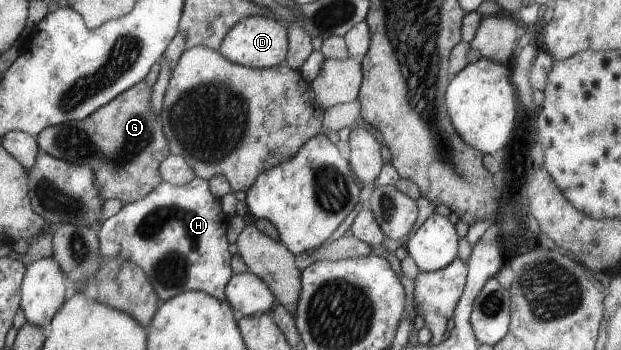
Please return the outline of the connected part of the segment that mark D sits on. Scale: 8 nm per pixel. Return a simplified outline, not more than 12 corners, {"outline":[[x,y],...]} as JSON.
{"outline":[[250,16],[224,36],[232,63],[274,68],[289,37],[276,18]]}

